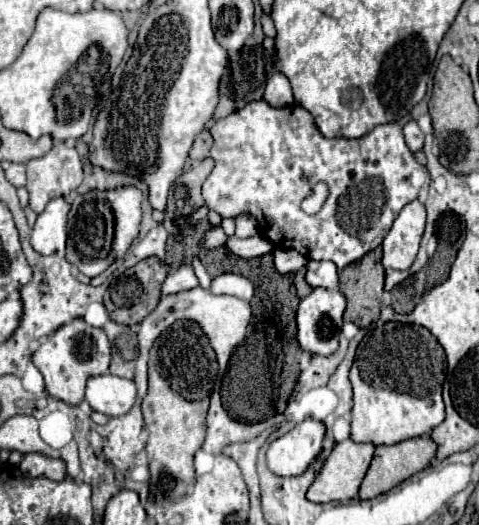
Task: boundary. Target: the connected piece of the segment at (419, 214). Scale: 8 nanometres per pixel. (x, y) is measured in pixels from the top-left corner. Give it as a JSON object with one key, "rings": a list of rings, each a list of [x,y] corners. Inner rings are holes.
{"rings":[[[418,200],[408,202],[398,214],[398,218],[394,220],[390,232],[382,242],[384,268],[392,268],[392,270],[410,268],[410,264],[418,254],[418,244],[424,232],[424,224],[426,224],[424,206]]]}

